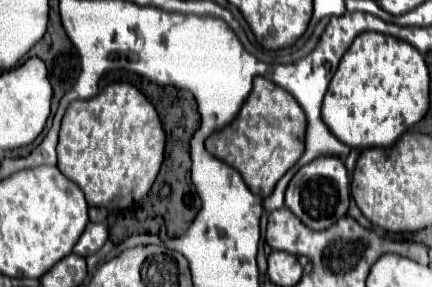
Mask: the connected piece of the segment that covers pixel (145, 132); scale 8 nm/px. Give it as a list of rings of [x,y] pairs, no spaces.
[[[113,83],[105,87],[99,95],[87,101],[73,101],[59,129],[59,143],[57,143],[57,167],[59,171],[77,183],[85,193],[85,199],[93,207],[111,207],[111,209],[127,209],[129,205],[137,203],[141,197],[147,195],[151,189],[161,163],[163,163],[163,127],[157,117],[155,107],[129,83]]]

